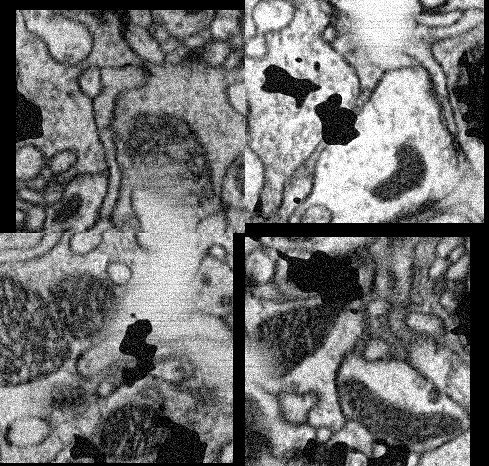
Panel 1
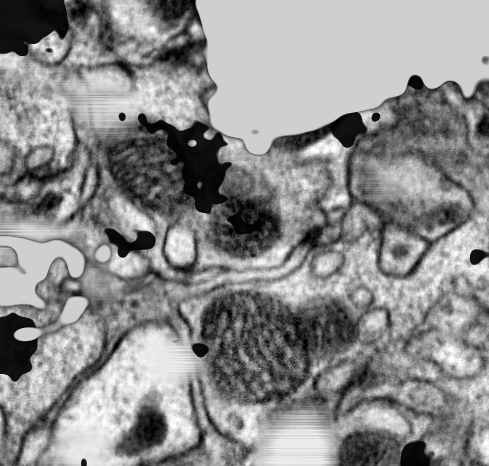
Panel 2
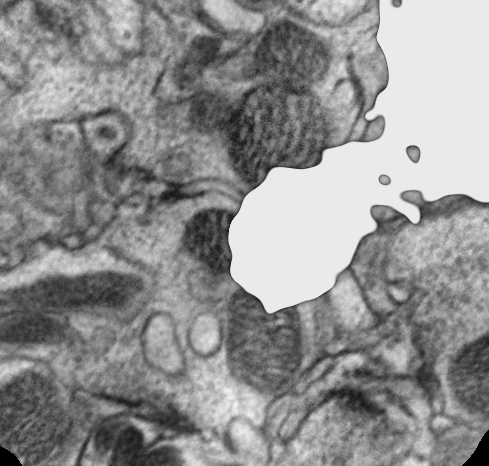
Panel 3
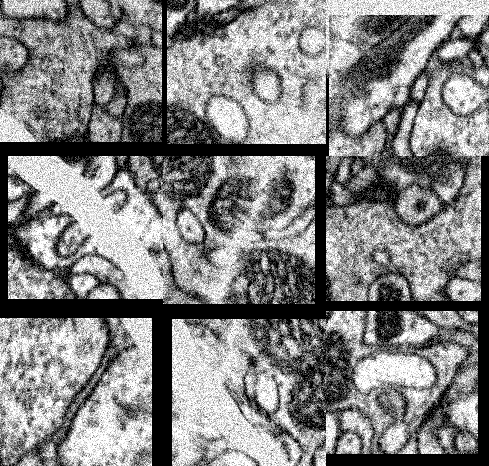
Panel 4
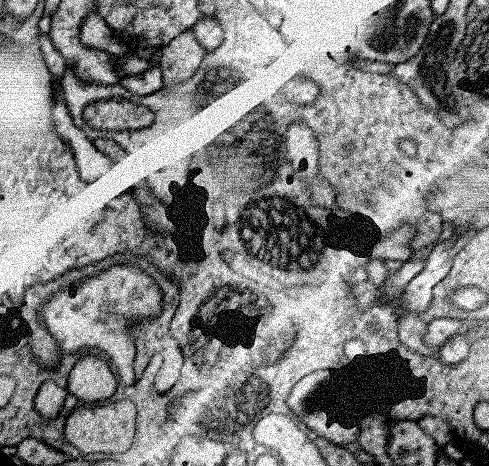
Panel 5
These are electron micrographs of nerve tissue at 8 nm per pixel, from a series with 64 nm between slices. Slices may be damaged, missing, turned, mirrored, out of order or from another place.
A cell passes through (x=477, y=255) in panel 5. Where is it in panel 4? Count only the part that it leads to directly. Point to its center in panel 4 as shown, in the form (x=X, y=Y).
(x=467, y=142)

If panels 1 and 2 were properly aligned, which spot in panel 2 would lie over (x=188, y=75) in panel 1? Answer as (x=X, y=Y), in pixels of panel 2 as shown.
(x=165, y=77)

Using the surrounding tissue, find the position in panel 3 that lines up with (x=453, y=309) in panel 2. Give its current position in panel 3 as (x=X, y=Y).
(x=98, y=55)

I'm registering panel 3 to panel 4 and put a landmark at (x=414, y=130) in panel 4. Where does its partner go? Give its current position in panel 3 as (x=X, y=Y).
(x=60, y=219)

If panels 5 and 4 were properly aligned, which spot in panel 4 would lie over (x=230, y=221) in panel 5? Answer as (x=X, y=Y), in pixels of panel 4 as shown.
(x=203, y=225)

